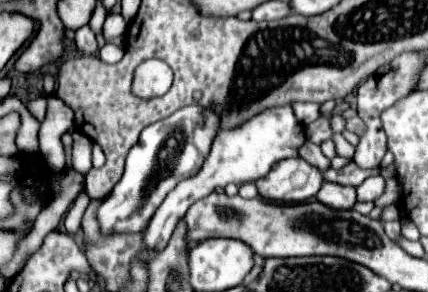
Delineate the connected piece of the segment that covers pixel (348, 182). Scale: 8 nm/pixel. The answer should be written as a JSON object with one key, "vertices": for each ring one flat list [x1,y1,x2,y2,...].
{"vertices":[[354,162,352,164,348,164,346,168,342,168,342,170,334,170,334,168,330,168,330,170,326,170,326,172,322,172,322,178,326,180,326,182,336,182,336,184,344,184,344,186,360,186,368,176,372,176,372,174,378,174,380,170,360,170]]}

